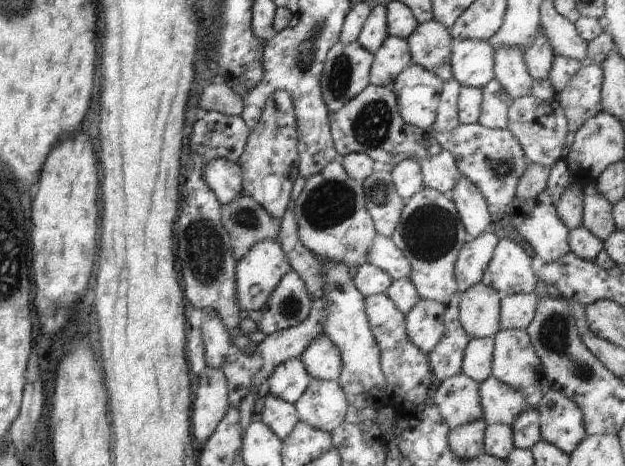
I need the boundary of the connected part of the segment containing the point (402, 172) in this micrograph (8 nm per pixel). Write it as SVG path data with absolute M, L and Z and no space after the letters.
M404 159L401 163L396 164L394 171L391 172L391 177L396 193L404 201L427 188L421 169L414 159Z

